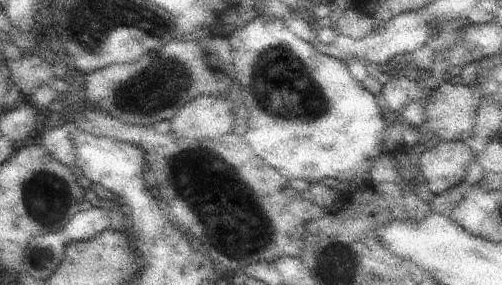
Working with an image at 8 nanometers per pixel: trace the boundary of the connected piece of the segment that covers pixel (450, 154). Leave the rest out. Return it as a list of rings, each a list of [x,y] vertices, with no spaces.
[[[440,141],[427,146],[416,160],[428,190],[443,194],[465,180],[476,154],[466,141]]]

